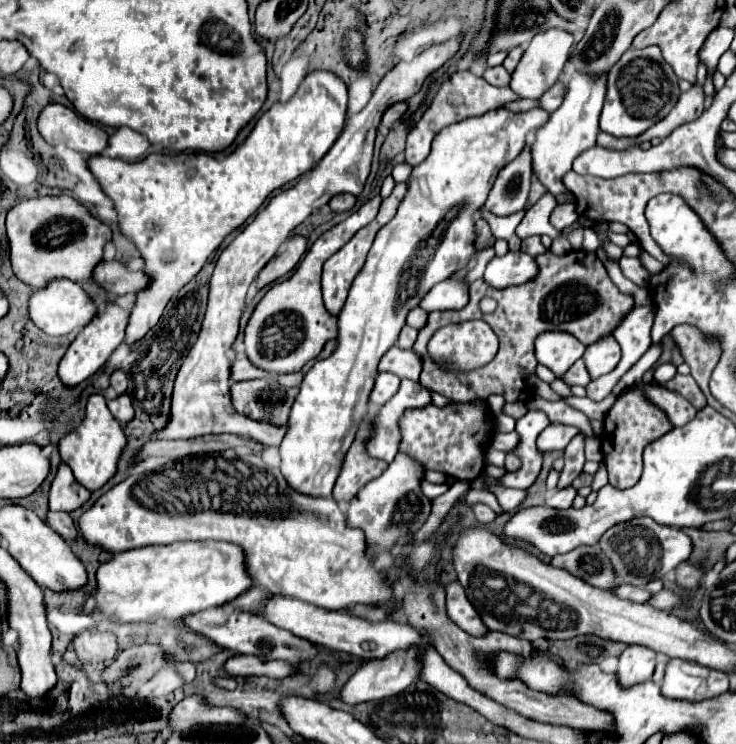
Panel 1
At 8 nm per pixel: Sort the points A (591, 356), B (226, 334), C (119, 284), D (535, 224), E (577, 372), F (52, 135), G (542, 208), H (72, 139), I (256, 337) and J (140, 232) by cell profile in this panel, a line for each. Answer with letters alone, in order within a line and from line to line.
A
B
C
D G
E
F H
I
J

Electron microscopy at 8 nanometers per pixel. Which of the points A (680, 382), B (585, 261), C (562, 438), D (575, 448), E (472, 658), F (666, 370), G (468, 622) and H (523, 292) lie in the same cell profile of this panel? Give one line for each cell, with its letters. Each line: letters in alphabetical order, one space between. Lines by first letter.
A
B H
C
D
E
F
G

